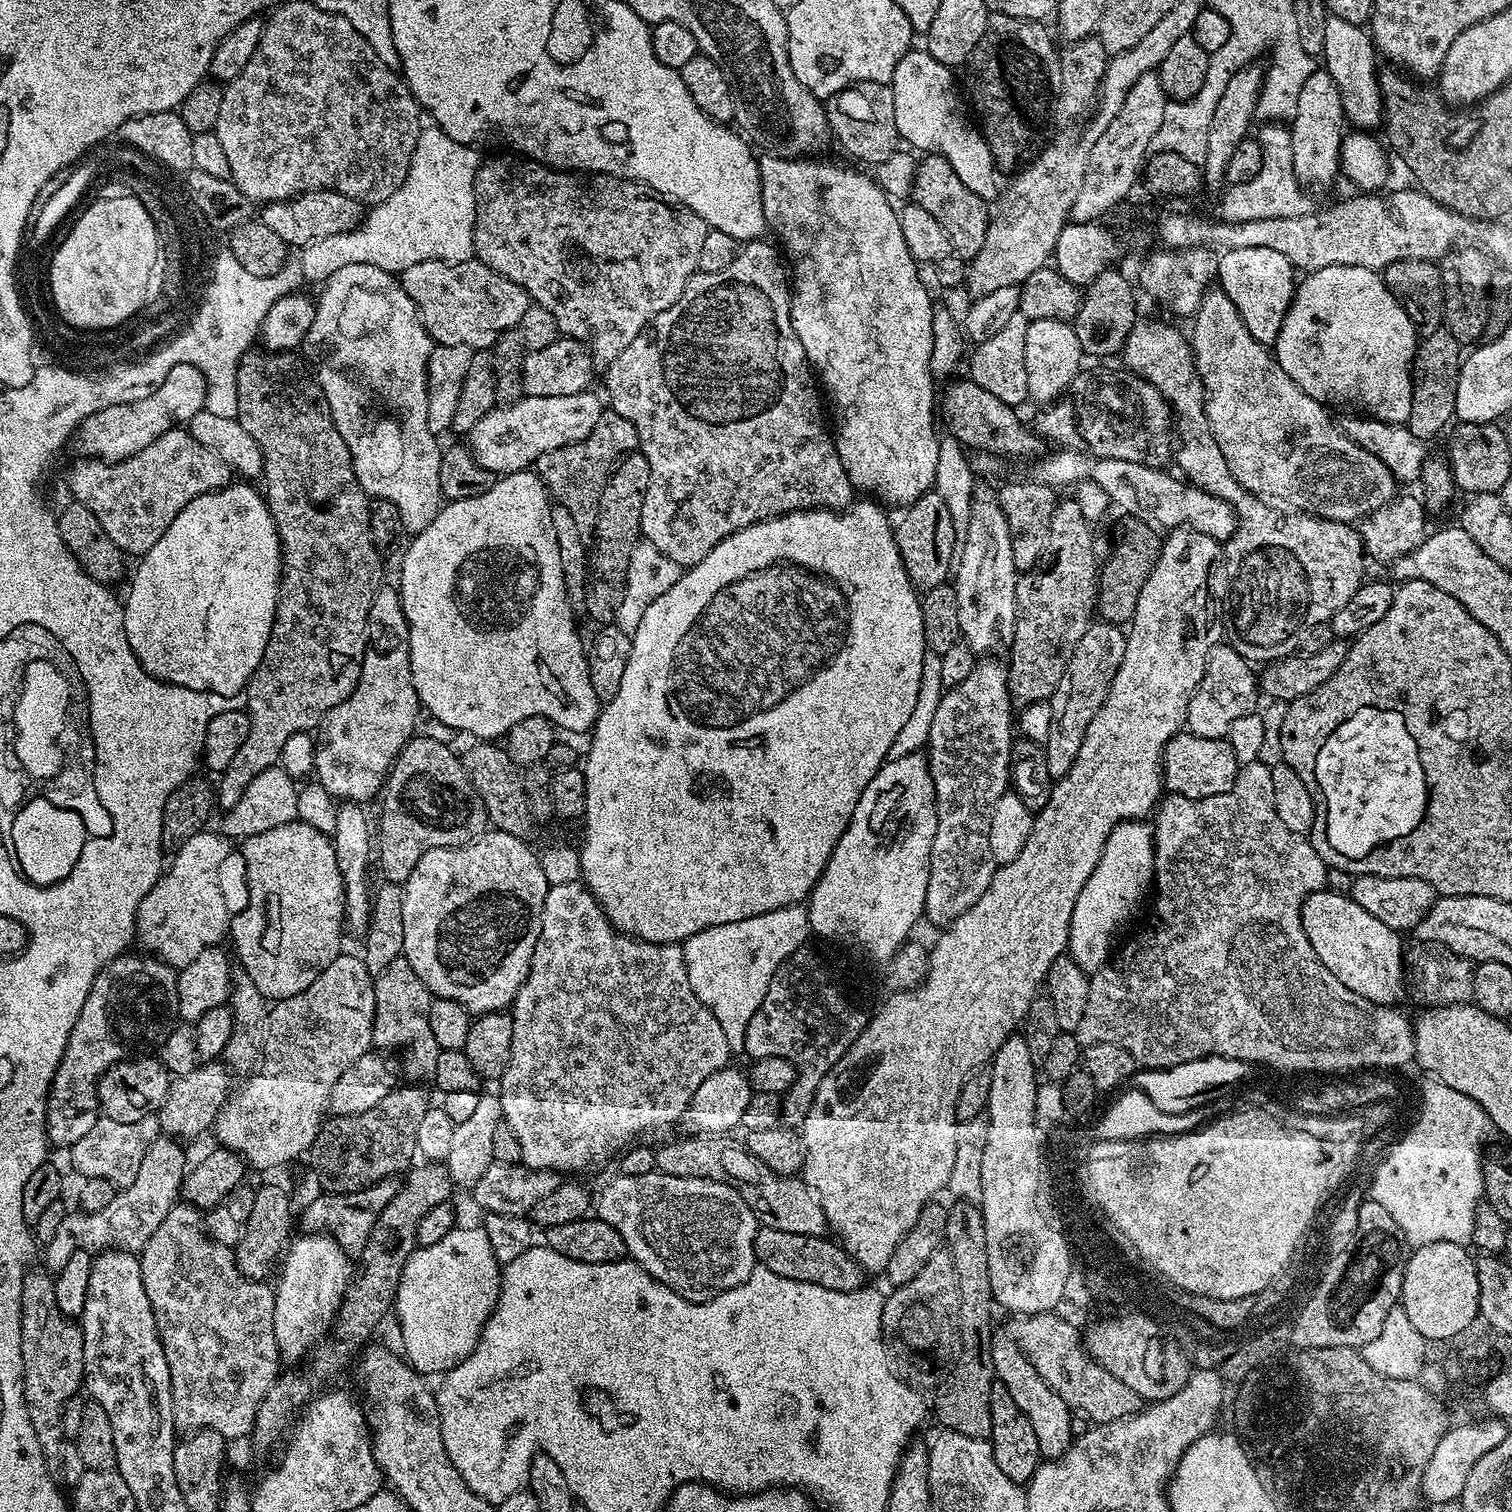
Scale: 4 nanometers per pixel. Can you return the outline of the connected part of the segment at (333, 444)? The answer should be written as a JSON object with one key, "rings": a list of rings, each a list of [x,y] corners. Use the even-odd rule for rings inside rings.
{"rings":[[[258,350],[258,358],[254,358],[254,362],[250,362],[250,370],[244,370],[244,374],[248,378],[238,378],[238,414],[236,415],[236,421],[240,423],[242,430],[248,431],[250,438],[254,438],[254,442],[258,442],[258,446],[264,455],[264,475],[262,477],[264,488],[262,487],[262,492],[267,499],[268,509],[272,515],[276,532],[280,536],[282,571],[280,573],[280,596],[276,600],[276,617],[270,630],[270,638],[266,642],[262,662],[258,662],[254,674],[248,679],[246,689],[248,707],[246,711],[250,722],[250,730],[246,734],[246,742],[242,742],[238,754],[234,754],[230,766],[226,766],[226,770],[219,773],[220,788],[218,784],[214,792],[215,803],[219,807],[221,804],[221,809],[224,810],[232,808],[234,802],[238,802],[238,798],[244,796],[246,786],[250,786],[250,782],[254,782],[254,778],[258,774],[262,774],[262,770],[275,768],[280,764],[283,747],[292,734],[298,734],[299,732],[311,733],[313,730],[319,729],[321,722],[324,721],[325,714],[330,710],[334,710],[334,706],[338,706],[338,702],[345,700],[356,689],[358,678],[362,674],[362,662],[368,645],[370,606],[374,606],[374,598],[382,586],[383,580],[380,579],[384,576],[384,564],[380,561],[383,560],[382,554],[376,549],[376,543],[370,530],[370,497],[354,474],[352,455],[346,446],[346,442],[342,442],[342,434],[338,434],[338,426],[334,426],[330,406],[326,402],[326,394],[321,390],[320,386],[312,386],[312,383],[316,380],[315,375],[306,367],[305,361],[301,357],[299,359],[296,355],[297,353],[292,350],[286,352]],[[296,370],[298,370],[298,378],[288,378]]]}

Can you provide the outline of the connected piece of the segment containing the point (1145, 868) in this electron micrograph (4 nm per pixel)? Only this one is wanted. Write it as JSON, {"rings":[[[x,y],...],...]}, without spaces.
{"rings":[[[1124,820],[1118,826],[1114,826],[1114,830],[1110,834],[1110,838],[1106,838],[1106,846],[1102,850],[1102,858],[1098,858],[1098,866],[1094,866],[1094,874],[1090,874],[1090,878],[1086,878],[1086,886],[1082,886],[1082,894],[1078,894],[1078,902],[1074,902],[1074,914],[1070,918],[1070,934],[1068,935],[1068,946],[1066,949],[1067,955],[1074,958],[1074,962],[1078,962],[1078,966],[1082,966],[1082,970],[1089,974],[1097,972],[1098,969],[1104,967],[1113,955],[1114,947],[1112,948],[1112,939],[1120,932],[1120,927],[1131,918],[1136,912],[1136,904],[1140,904],[1144,900],[1144,895],[1149,895],[1150,889],[1154,884],[1156,874],[1156,838],[1154,828],[1151,823],[1139,820]]]}

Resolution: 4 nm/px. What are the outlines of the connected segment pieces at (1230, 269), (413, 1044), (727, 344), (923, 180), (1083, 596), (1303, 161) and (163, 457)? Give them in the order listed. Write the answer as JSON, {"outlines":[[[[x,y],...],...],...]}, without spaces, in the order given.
{"outlines":[[[[1246,246],[1246,250],[1226,252],[1219,257],[1218,270],[1215,279],[1218,286],[1234,302],[1242,322],[1250,326],[1256,324],[1272,324],[1278,326],[1283,320],[1288,301],[1296,291],[1298,283],[1294,275],[1292,263],[1282,258],[1274,250]]],[[[403,958],[390,962],[390,966],[386,966],[386,970],[375,977],[373,1045],[377,1049],[400,1048],[404,1072],[412,1082],[424,1082],[424,1079],[427,1081],[432,1077],[434,1066],[438,1063],[438,1054],[442,1051],[438,1042],[434,1042],[434,1033],[428,1021],[433,999],[422,978],[414,974],[414,966],[410,966],[410,962]]],[[[757,238],[745,243],[734,262],[726,266],[726,270],[697,271],[695,276],[688,279],[686,290],[682,290],[678,302],[662,310],[662,314],[656,316],[650,327],[641,332],[638,338],[634,338],[634,342],[630,342],[630,346],[626,346],[626,350],[622,350],[622,354],[618,354],[618,358],[614,358],[614,362],[603,373],[604,388],[608,391],[607,403],[611,411],[622,414],[622,418],[634,425],[640,439],[638,450],[646,458],[646,462],[650,462],[650,486],[642,502],[641,537],[647,543],[658,546],[658,550],[662,550],[666,558],[681,566],[702,562],[702,558],[706,558],[706,554],[710,554],[714,546],[751,524],[791,512],[807,512],[809,508],[843,510],[854,500],[854,489],[842,466],[842,458],[838,458],[833,433],[829,425],[828,428],[824,425],[824,408],[820,405],[822,392],[818,387],[817,377],[802,350],[802,342],[798,342],[798,334],[794,334],[790,280],[786,275],[781,253],[775,247],[772,249],[766,241],[767,239]]],[[[929,153],[917,163],[915,186],[910,197],[911,203],[922,206],[922,210],[926,210],[942,225],[942,230],[946,230],[950,238],[953,253],[961,256],[965,262],[971,262],[978,250],[982,250],[990,219],[987,202],[969,188],[963,177],[944,158]]],[[[1075,498],[1068,500],[1061,499],[1056,505],[1054,514],[1050,518],[1050,530],[1048,531],[1048,547],[1040,556],[1040,563],[1037,567],[1029,568],[1017,579],[1016,582],[1016,619],[1012,632],[1012,664],[1007,665],[1008,670],[1008,693],[1012,696],[1015,707],[1017,709],[1025,708],[1027,704],[1033,704],[1039,700],[1051,701],[1054,690],[1058,686],[1058,682],[1062,682],[1062,674],[1066,670],[1066,666],[1070,662],[1070,658],[1074,654],[1074,650],[1078,646],[1078,642],[1082,638],[1082,634],[1086,634],[1089,624],[1093,623],[1094,613],[1096,612],[1096,594],[1098,591],[1098,560],[1096,564],[1096,548],[1092,545],[1092,532],[1089,522],[1086,518],[1082,518],[1082,510],[1078,506]]],[[[1317,70],[1302,82],[1302,90],[1298,94],[1296,103],[1296,112],[1292,115],[1290,121],[1290,131],[1292,133],[1292,166],[1297,181],[1309,189],[1320,188],[1323,184],[1328,184],[1338,176],[1338,167],[1340,165],[1340,142],[1342,131],[1340,127],[1345,127],[1344,107],[1340,102],[1340,91],[1334,86],[1334,80],[1330,78],[1327,70]]],[[[184,426],[172,428],[166,434],[154,438],[154,442],[146,446],[146,450],[138,450],[138,454],[125,460],[105,462],[84,458],[79,462],[81,464],[74,465],[68,476],[68,484],[72,487],[71,499],[86,506],[86,510],[90,510],[90,514],[94,514],[98,522],[102,522],[102,530],[106,530],[106,534],[114,538],[120,549],[133,558],[139,558],[151,550],[154,542],[158,542],[158,538],[166,534],[170,522],[174,522],[176,515],[187,504],[194,502],[194,498],[213,492],[215,488],[225,488],[234,476],[233,469],[222,462],[222,458],[218,458],[214,450],[206,450],[206,446],[194,439]]]]}

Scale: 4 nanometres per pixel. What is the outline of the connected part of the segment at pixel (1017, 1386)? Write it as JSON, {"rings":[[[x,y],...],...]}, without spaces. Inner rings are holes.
{"rings":[[[993,1335],[990,1358],[996,1371],[996,1380],[1006,1386],[1006,1390],[1010,1390],[1010,1398],[1018,1402],[1018,1410],[1022,1410],[1022,1414],[1030,1418],[1030,1426],[1034,1426],[1034,1434],[1038,1434],[1038,1450],[1041,1457],[1044,1460],[1057,1460],[1067,1451],[1074,1439],[1072,1409],[1066,1406],[1066,1402],[1062,1402],[1062,1398],[1058,1398],[1058,1394],[1054,1394],[1054,1390],[1050,1390],[1050,1386],[1046,1386],[1042,1374],[1038,1374],[1038,1370],[1030,1366],[1030,1362],[1022,1354],[1022,1350],[1018,1350],[1011,1335]]]}

